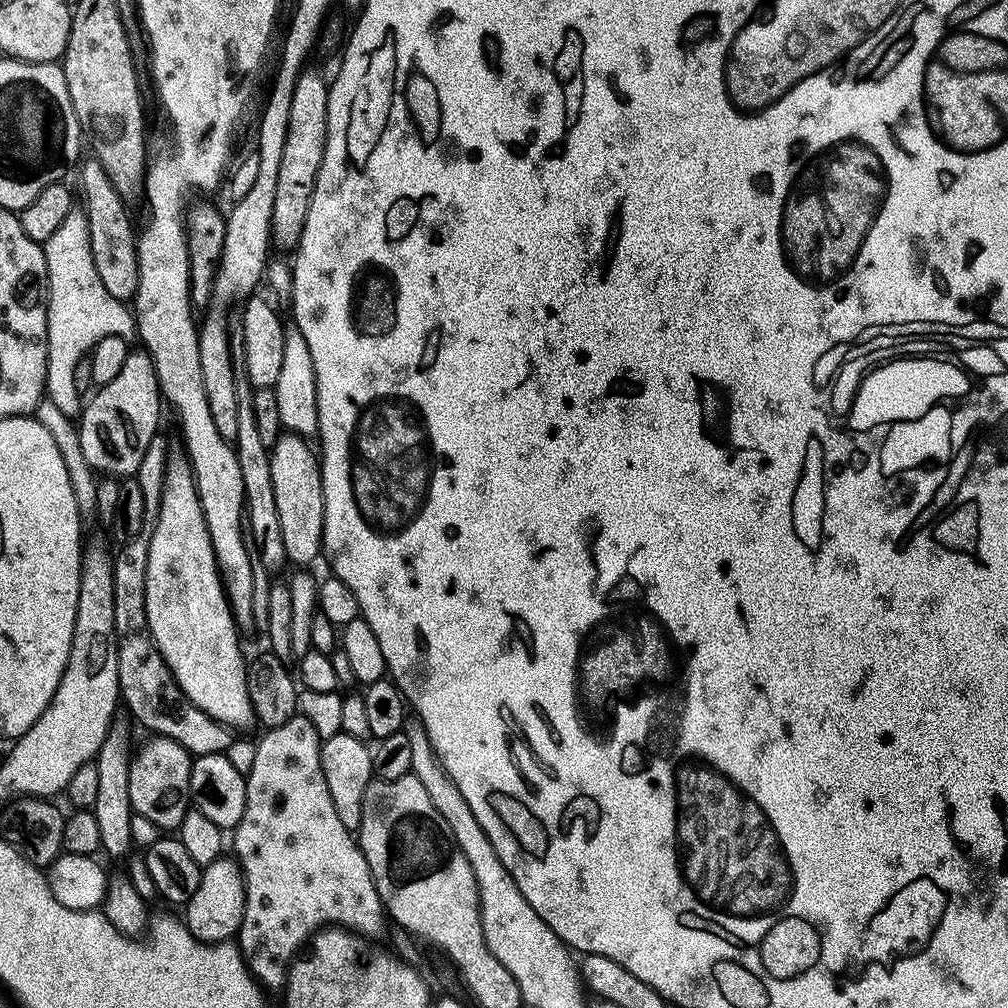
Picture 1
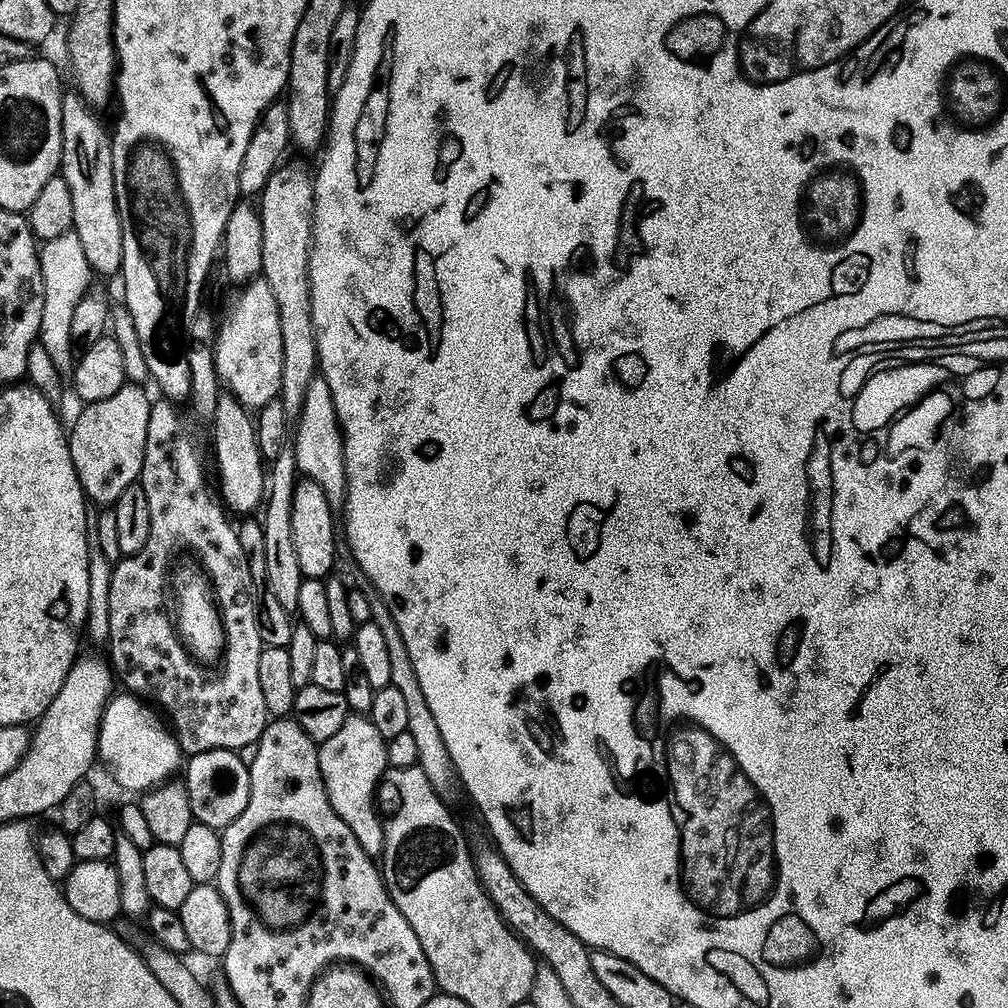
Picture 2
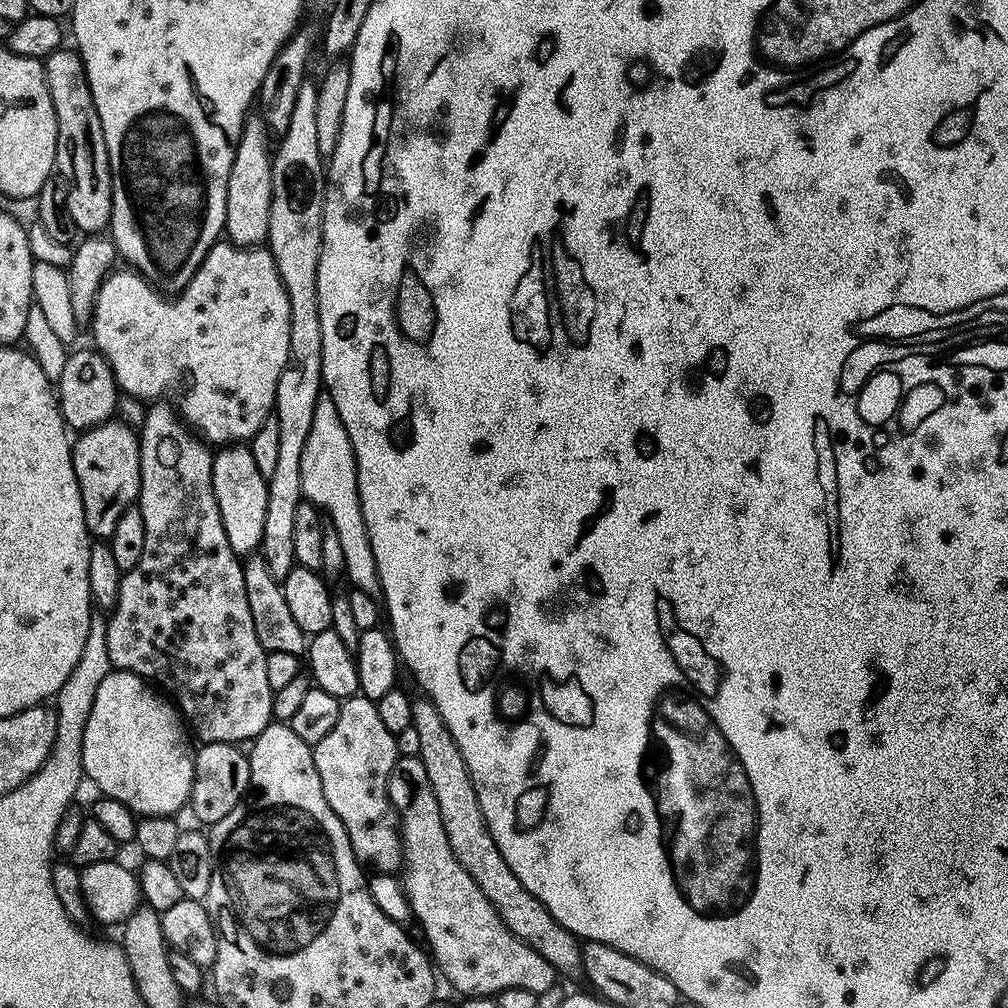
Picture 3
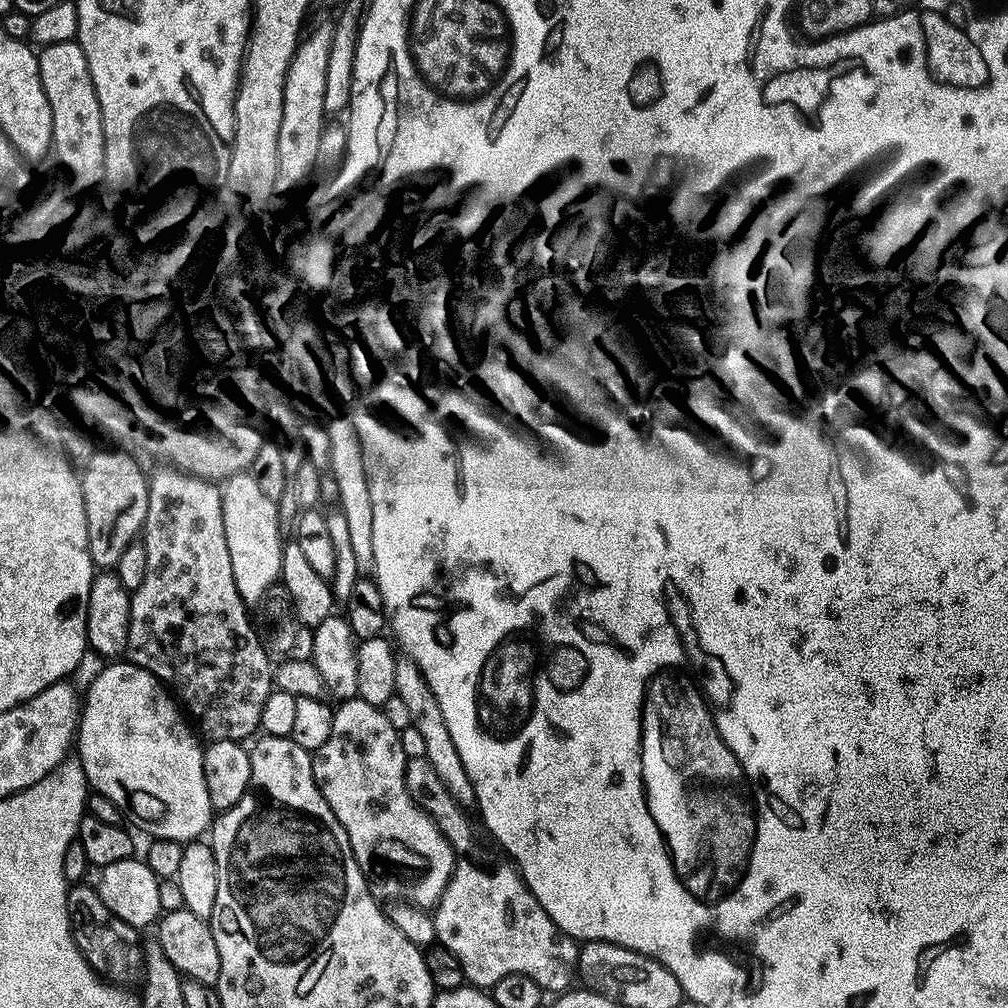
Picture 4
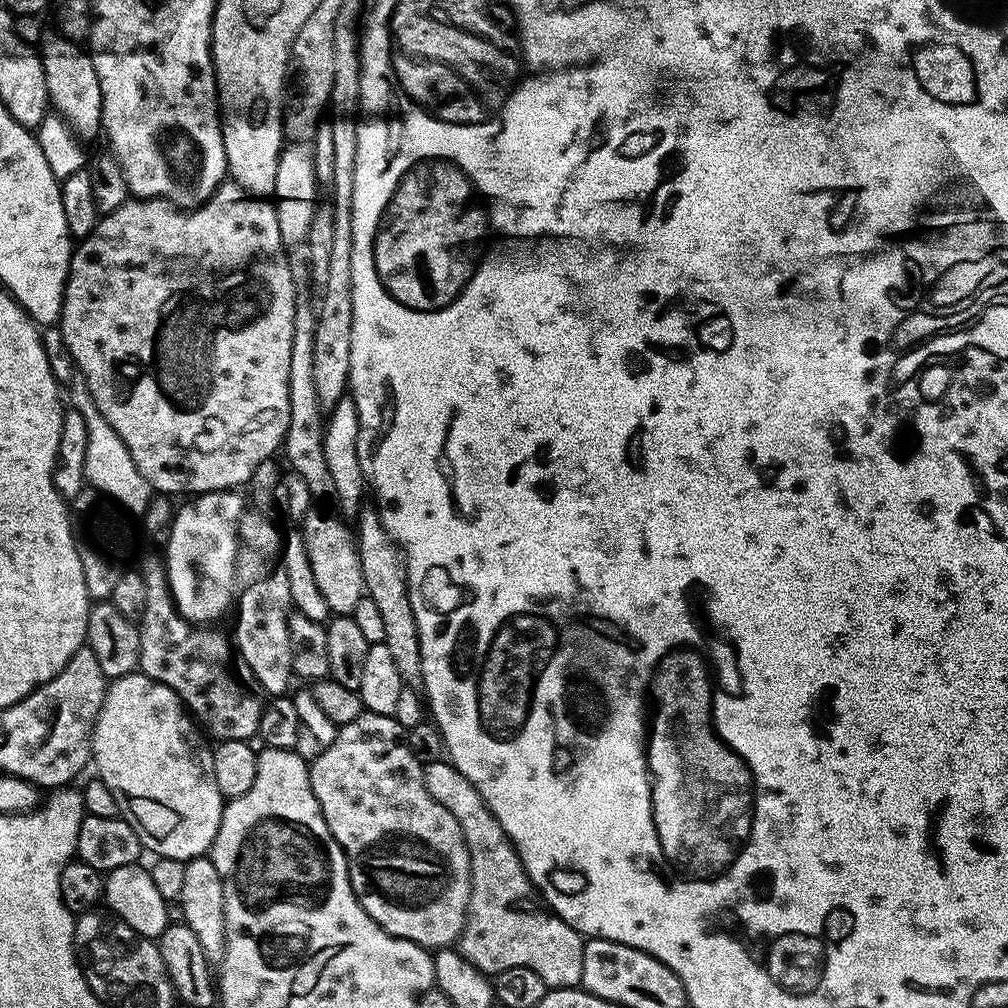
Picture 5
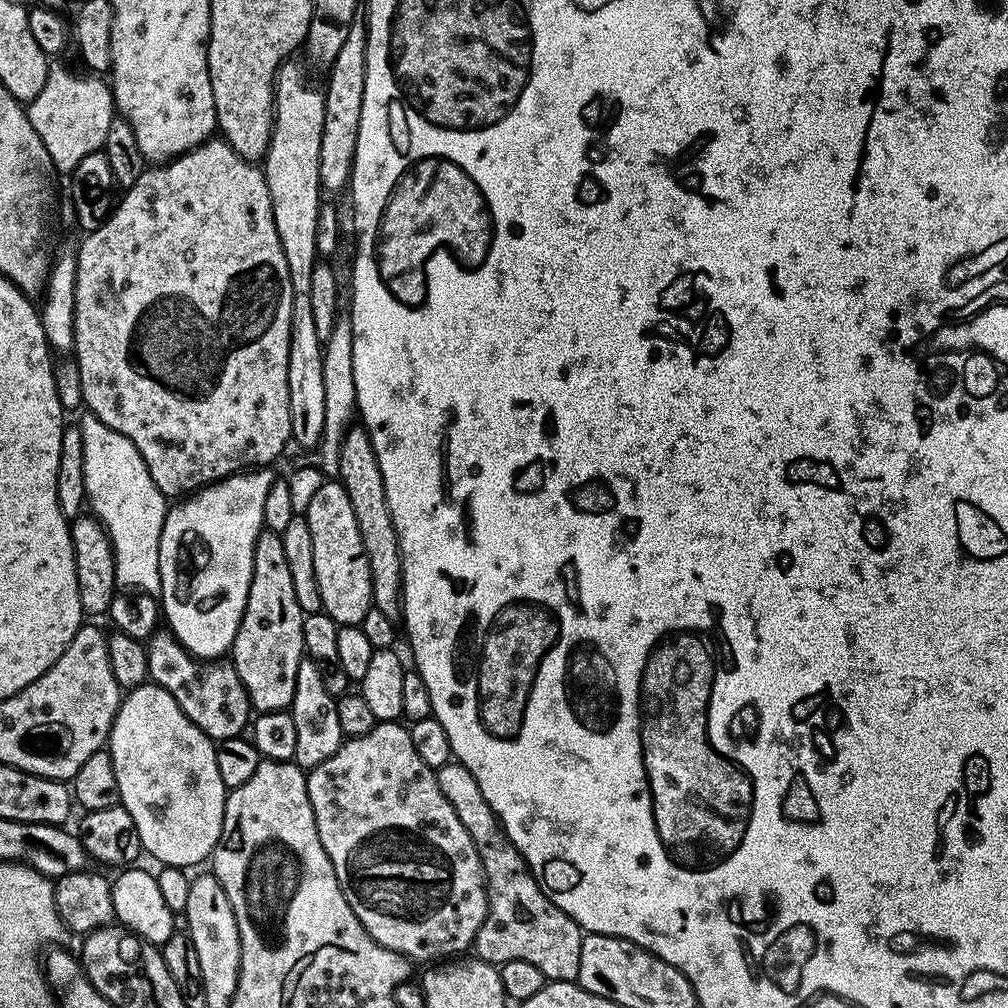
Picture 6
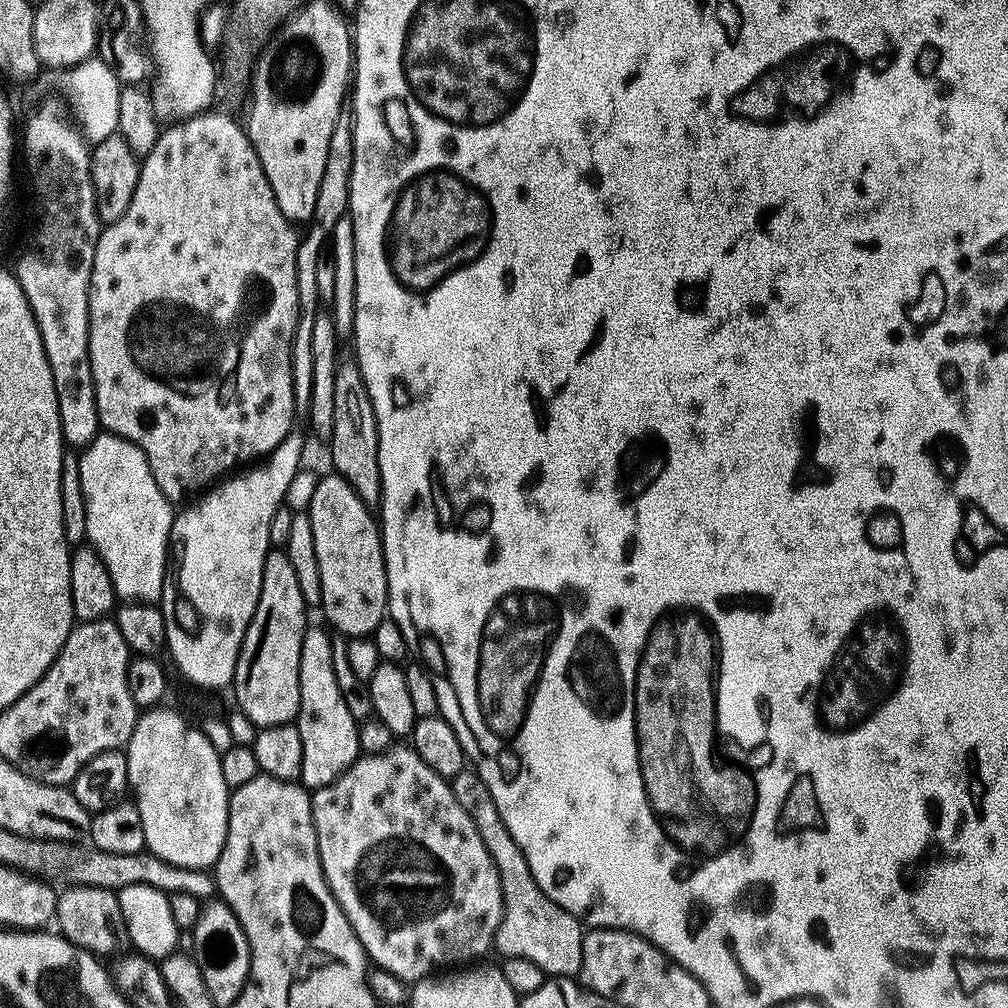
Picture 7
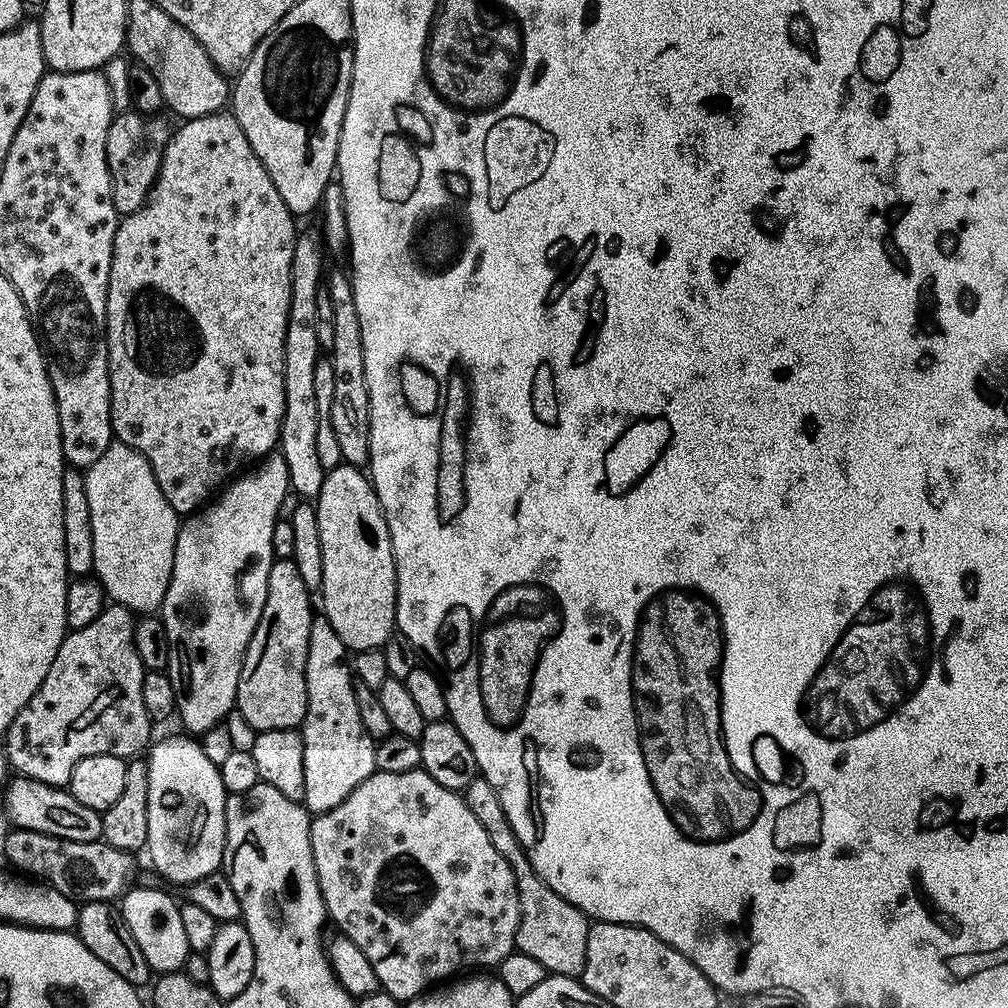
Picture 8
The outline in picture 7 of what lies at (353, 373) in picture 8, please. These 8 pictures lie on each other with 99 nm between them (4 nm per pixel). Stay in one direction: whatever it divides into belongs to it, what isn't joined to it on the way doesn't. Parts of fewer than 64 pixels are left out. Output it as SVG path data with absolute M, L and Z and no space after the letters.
M341 359L334 374L334 426L332 427L332 464L335 475L346 478L369 506L379 505L382 498L382 470L378 462L378 426L366 382L355 359Z

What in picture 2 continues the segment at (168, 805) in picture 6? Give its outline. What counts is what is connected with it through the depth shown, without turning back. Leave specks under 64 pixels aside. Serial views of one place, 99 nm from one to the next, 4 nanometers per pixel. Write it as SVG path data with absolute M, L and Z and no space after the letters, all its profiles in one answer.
M129 692L121 693L113 695L104 708L97 755L122 787L143 794L173 777L181 767L184 754L171 729L151 705Z

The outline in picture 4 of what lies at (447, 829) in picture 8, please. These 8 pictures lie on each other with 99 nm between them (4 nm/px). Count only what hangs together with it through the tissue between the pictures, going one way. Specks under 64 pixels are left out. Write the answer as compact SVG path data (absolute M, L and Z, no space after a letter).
M359 698L342 700L335 705L332 713L330 738L326 738L326 742L322 742L320 749L313 755L312 773L322 798L342 826L352 857L364 871L364 879L368 881L368 887L373 893L381 901L405 900L408 904L432 910L440 901L448 879L452 877L458 856L435 822L410 798L404 782L408 759L402 750L400 731L390 726L383 707Z

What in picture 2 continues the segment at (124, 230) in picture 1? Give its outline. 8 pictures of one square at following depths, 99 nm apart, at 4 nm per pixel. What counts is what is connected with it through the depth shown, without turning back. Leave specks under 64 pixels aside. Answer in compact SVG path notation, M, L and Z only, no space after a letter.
M79 93L63 95L63 148L60 174L72 196L72 230L78 234L87 264L97 275L117 275L122 260L122 228L114 194L111 137Z

